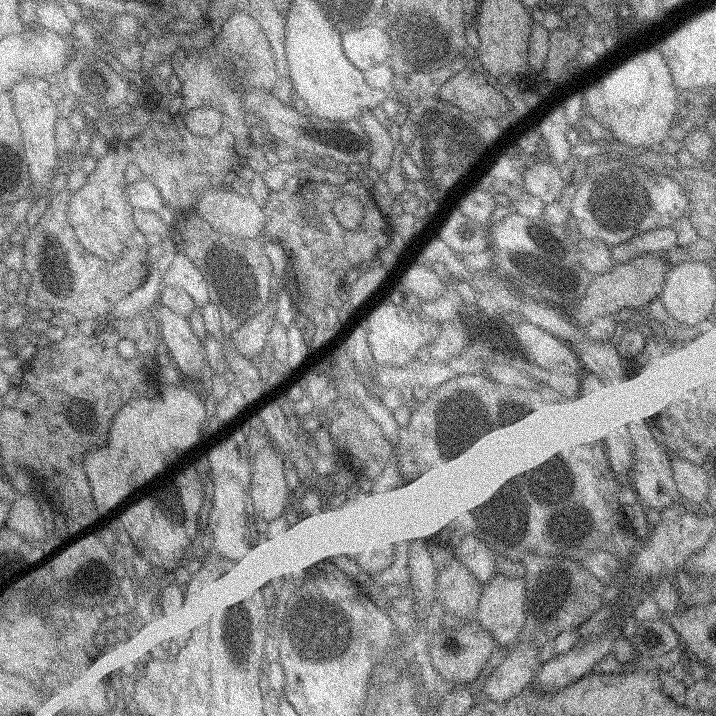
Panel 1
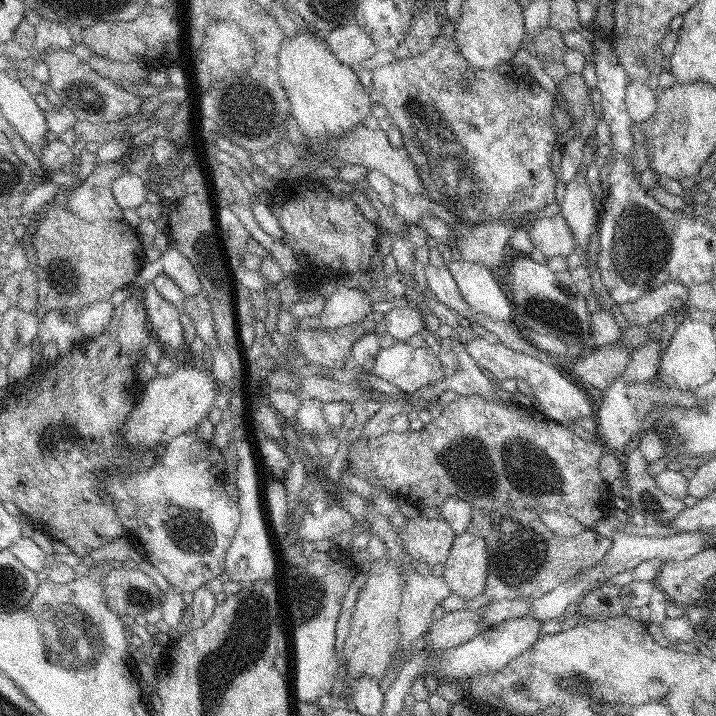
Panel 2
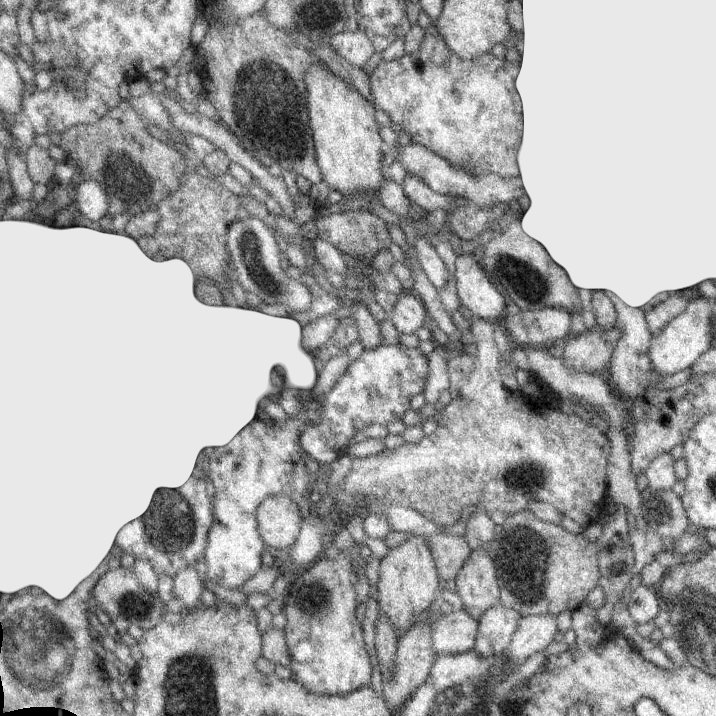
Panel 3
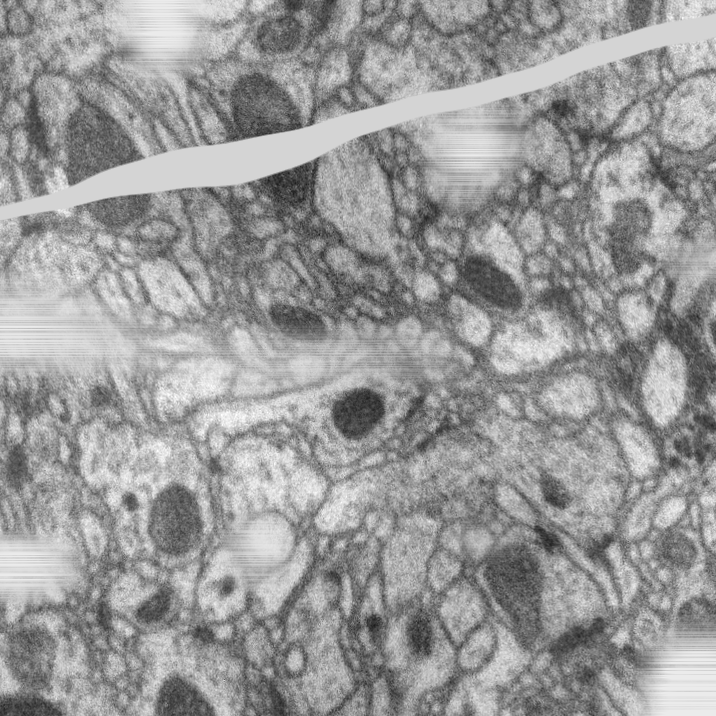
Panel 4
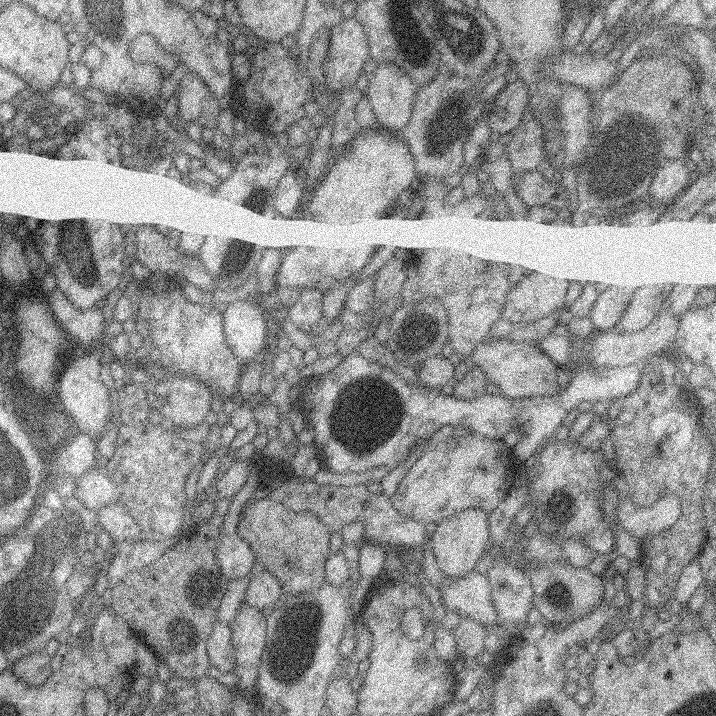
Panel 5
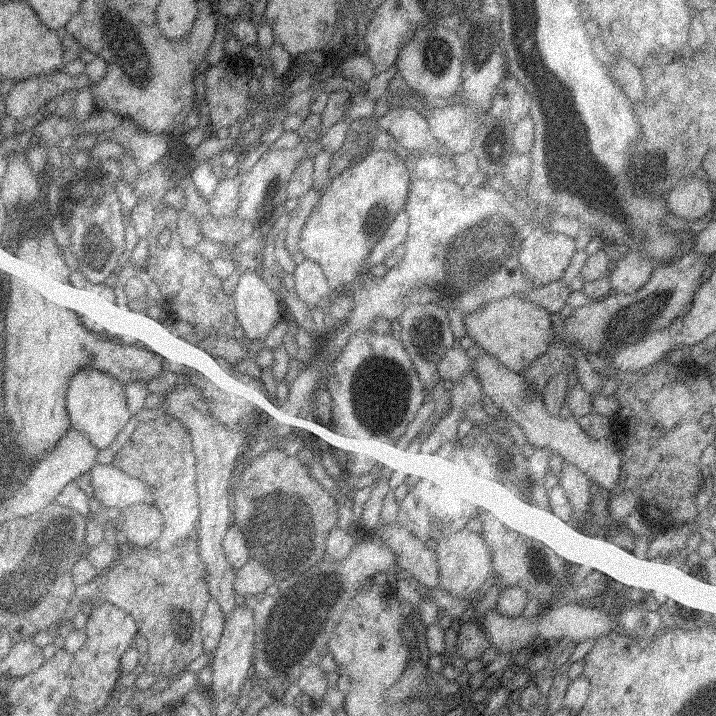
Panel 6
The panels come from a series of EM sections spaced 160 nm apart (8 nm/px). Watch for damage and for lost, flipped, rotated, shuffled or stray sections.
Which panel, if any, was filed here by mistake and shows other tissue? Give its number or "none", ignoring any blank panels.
none

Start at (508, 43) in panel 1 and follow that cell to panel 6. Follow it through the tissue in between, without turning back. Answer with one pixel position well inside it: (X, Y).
(302, 8)

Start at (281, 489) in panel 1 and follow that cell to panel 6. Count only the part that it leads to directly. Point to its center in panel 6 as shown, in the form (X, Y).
(464, 567)

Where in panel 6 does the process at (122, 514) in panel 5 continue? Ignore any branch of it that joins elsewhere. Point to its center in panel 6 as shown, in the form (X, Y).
(140, 524)

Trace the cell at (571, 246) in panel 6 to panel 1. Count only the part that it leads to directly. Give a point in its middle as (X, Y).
(183, 274)

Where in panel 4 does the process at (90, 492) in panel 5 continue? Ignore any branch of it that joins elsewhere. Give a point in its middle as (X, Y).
(674, 507)

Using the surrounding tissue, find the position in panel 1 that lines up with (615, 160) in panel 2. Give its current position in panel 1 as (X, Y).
(579, 117)

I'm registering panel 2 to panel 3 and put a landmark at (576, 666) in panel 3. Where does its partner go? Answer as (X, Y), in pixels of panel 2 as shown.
(566, 649)

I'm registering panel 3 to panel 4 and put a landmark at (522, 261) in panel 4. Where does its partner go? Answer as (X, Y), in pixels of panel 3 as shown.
(528, 243)

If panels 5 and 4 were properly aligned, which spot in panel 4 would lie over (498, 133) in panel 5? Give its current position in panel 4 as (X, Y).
(215, 136)

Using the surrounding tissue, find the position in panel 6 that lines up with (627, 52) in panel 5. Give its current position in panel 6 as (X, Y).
(628, 54)

